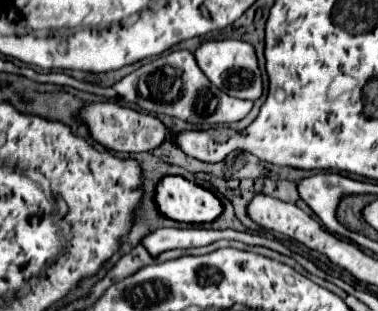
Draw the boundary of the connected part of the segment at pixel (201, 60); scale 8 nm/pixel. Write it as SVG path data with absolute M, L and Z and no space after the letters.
M231 38L203 42L195 52L195 60L197 60L199 68L203 70L203 74L211 80L211 84L217 86L219 90L227 92L229 96L235 96L235 98L241 98L241 100L261 98L263 78L261 78L261 72L259 72L255 48L249 42L231 40Z

